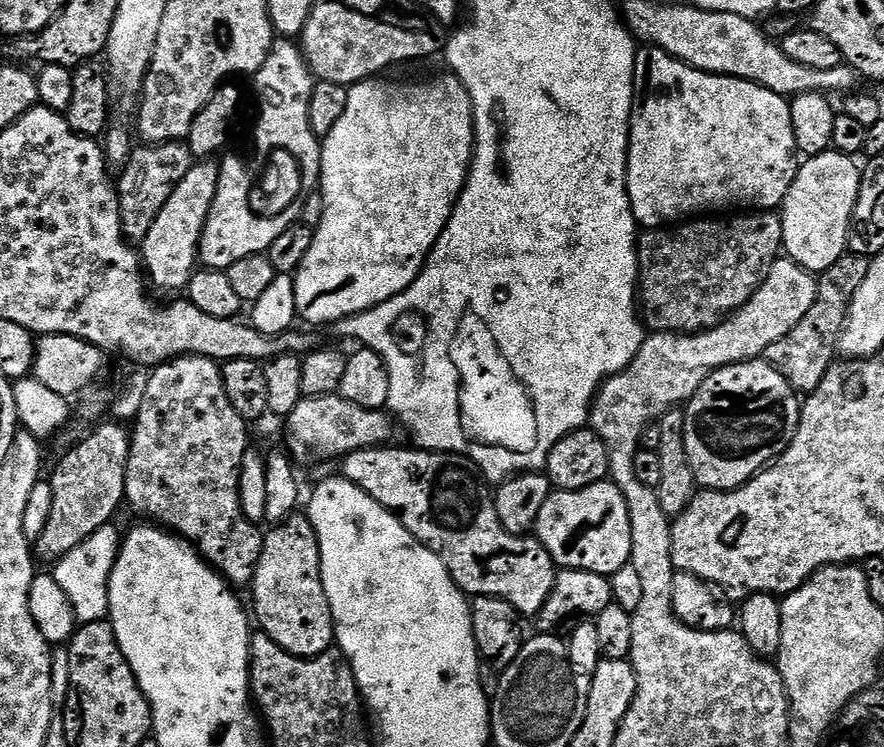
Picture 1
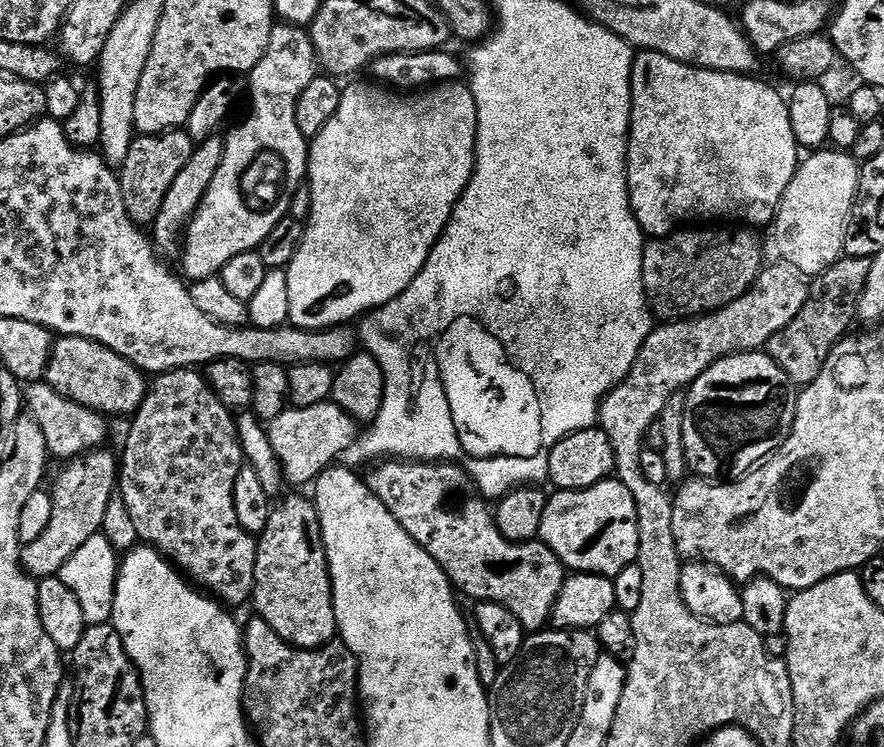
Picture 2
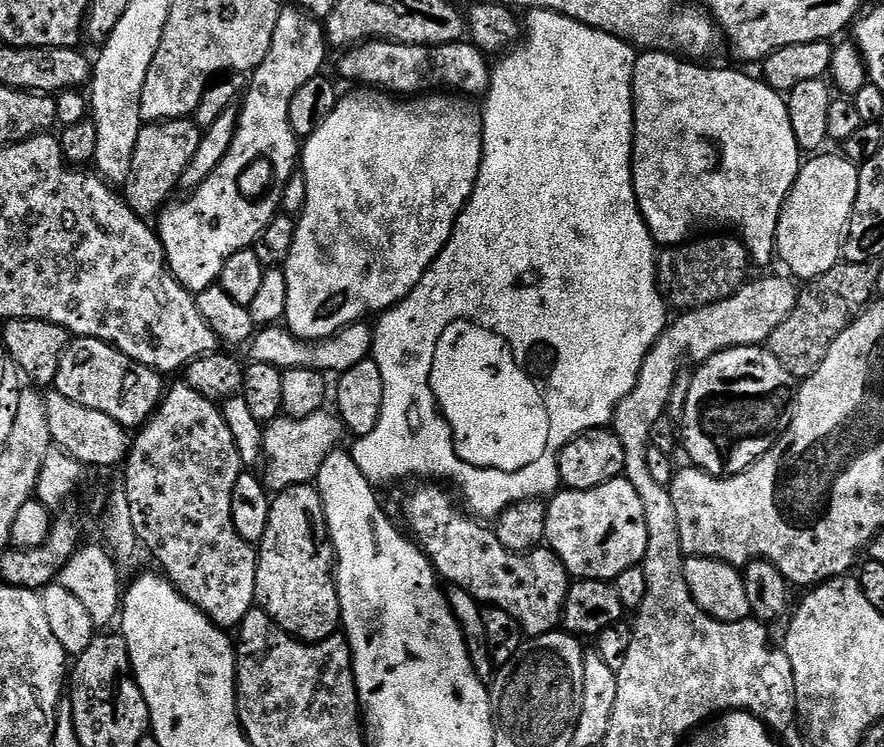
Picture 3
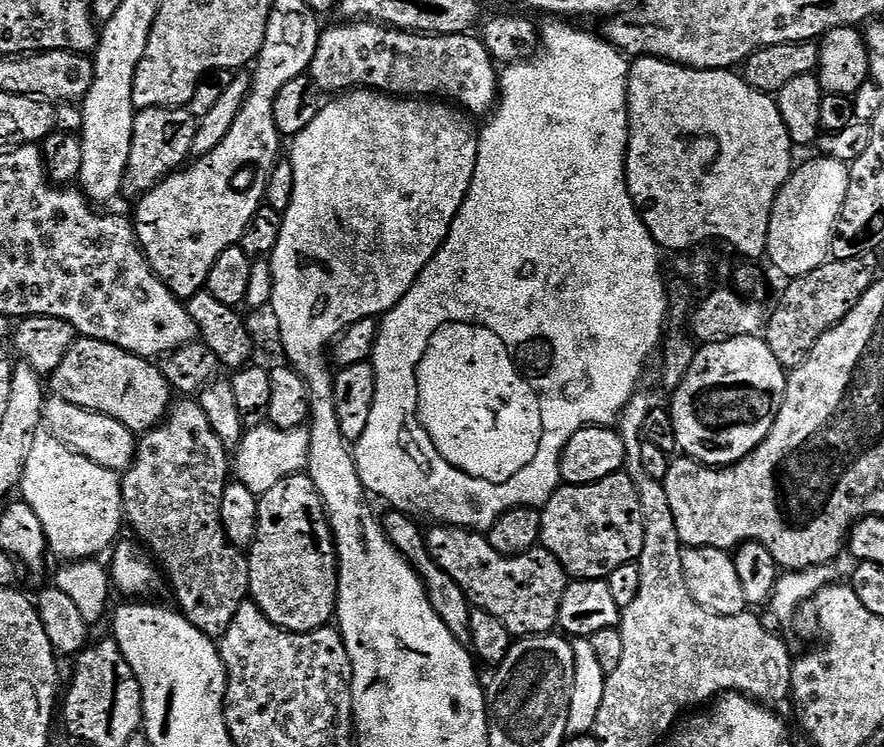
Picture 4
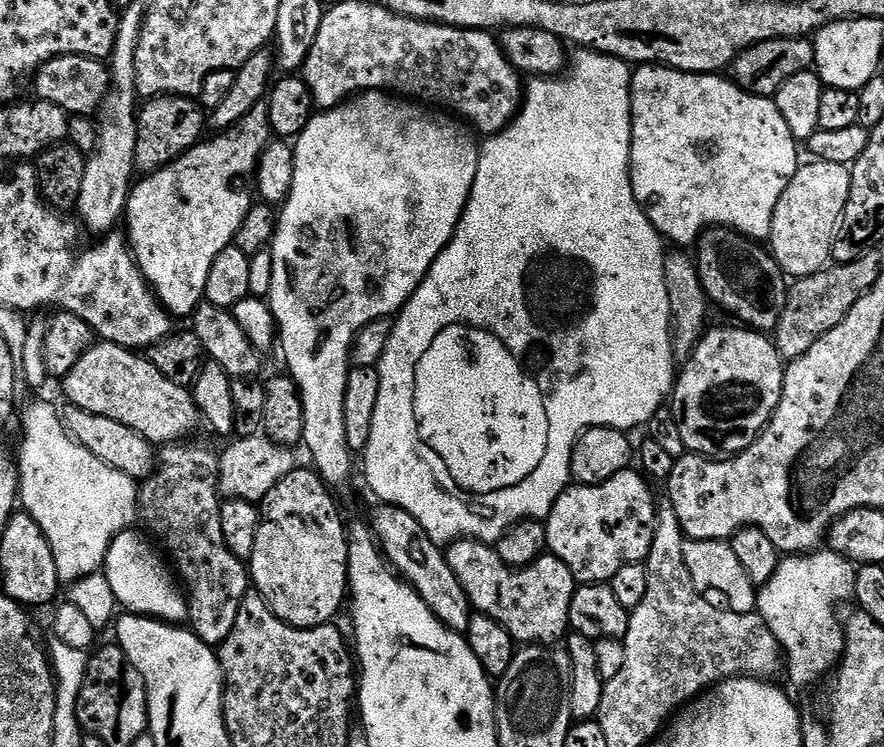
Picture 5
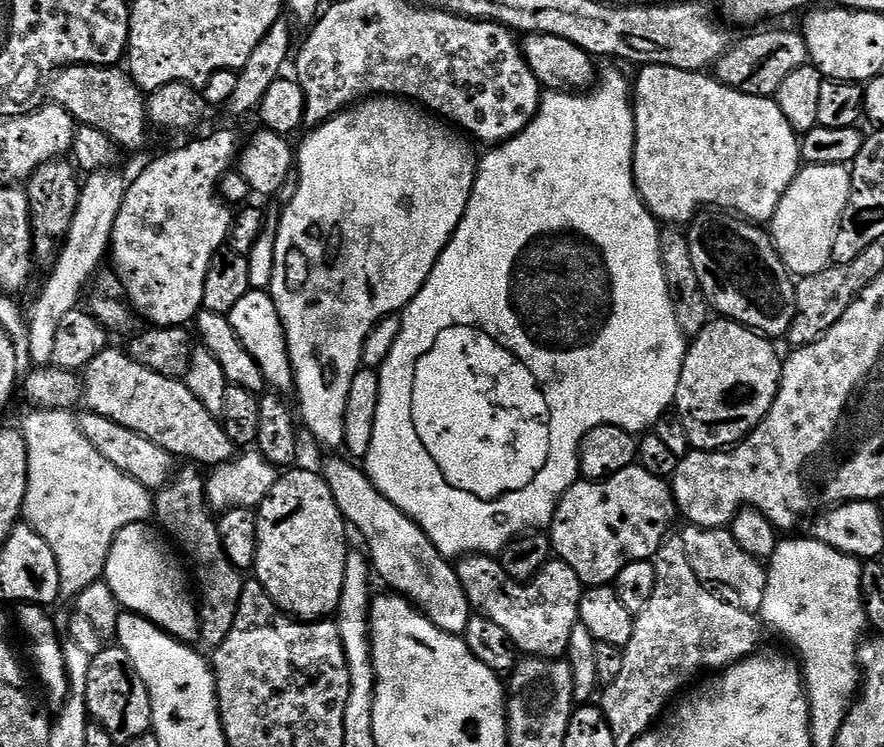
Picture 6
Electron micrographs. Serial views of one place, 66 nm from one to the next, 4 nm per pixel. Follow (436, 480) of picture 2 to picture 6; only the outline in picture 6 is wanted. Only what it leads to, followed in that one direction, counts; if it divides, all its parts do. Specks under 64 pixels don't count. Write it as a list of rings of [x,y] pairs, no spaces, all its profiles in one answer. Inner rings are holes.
[[[473,554],[461,556],[454,564],[458,574],[458,582],[462,582],[462,590],[466,590],[468,602],[479,615],[486,617],[490,622],[502,626],[510,638],[514,638],[517,649],[525,657],[541,656],[547,660],[563,657],[570,646],[570,634],[576,632],[580,623],[580,599],[584,593],[585,585],[580,583],[578,574],[570,570],[565,560],[553,558],[532,580],[523,582],[510,578],[504,572],[499,559],[492,554]]]

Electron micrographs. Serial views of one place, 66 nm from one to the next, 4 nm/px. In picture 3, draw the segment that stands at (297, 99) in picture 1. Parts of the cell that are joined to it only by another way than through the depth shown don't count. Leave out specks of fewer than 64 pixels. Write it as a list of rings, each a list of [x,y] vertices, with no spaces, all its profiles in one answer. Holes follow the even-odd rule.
[[[285,6],[280,11],[278,26],[274,26],[274,38],[270,42],[270,50],[262,63],[251,73],[252,85],[249,88],[247,85],[246,91],[243,93],[244,108],[239,109],[236,133],[233,135],[229,150],[217,168],[209,174],[209,177],[190,192],[187,197],[189,200],[184,200],[181,204],[169,203],[159,213],[158,235],[164,247],[164,256],[168,259],[168,268],[175,274],[177,282],[186,291],[197,294],[215,285],[222,274],[222,266],[226,266],[226,258],[230,258],[230,254],[255,245],[261,233],[268,228],[273,218],[279,215],[283,209],[281,206],[286,200],[283,189],[280,189],[276,195],[271,195],[269,203],[255,206],[247,204],[239,196],[238,178],[247,176],[248,169],[263,162],[272,173],[287,178],[288,181],[293,179],[293,171],[295,168],[297,171],[298,161],[302,156],[302,144],[295,130],[290,126],[290,102],[294,98],[294,94],[298,94],[298,90],[302,90],[302,86],[306,86],[306,82],[310,82],[310,78],[319,76],[325,71],[324,55],[330,52],[325,32],[325,25],[316,17],[309,16],[299,6],[293,6],[293,8]]]

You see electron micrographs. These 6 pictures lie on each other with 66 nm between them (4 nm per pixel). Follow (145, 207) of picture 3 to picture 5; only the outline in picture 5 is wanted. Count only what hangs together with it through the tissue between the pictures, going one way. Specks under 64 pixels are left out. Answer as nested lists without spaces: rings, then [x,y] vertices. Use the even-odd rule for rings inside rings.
[[[154,96],[143,101],[136,117],[136,167],[141,173],[156,172],[174,162],[202,140],[204,112],[191,96]]]

